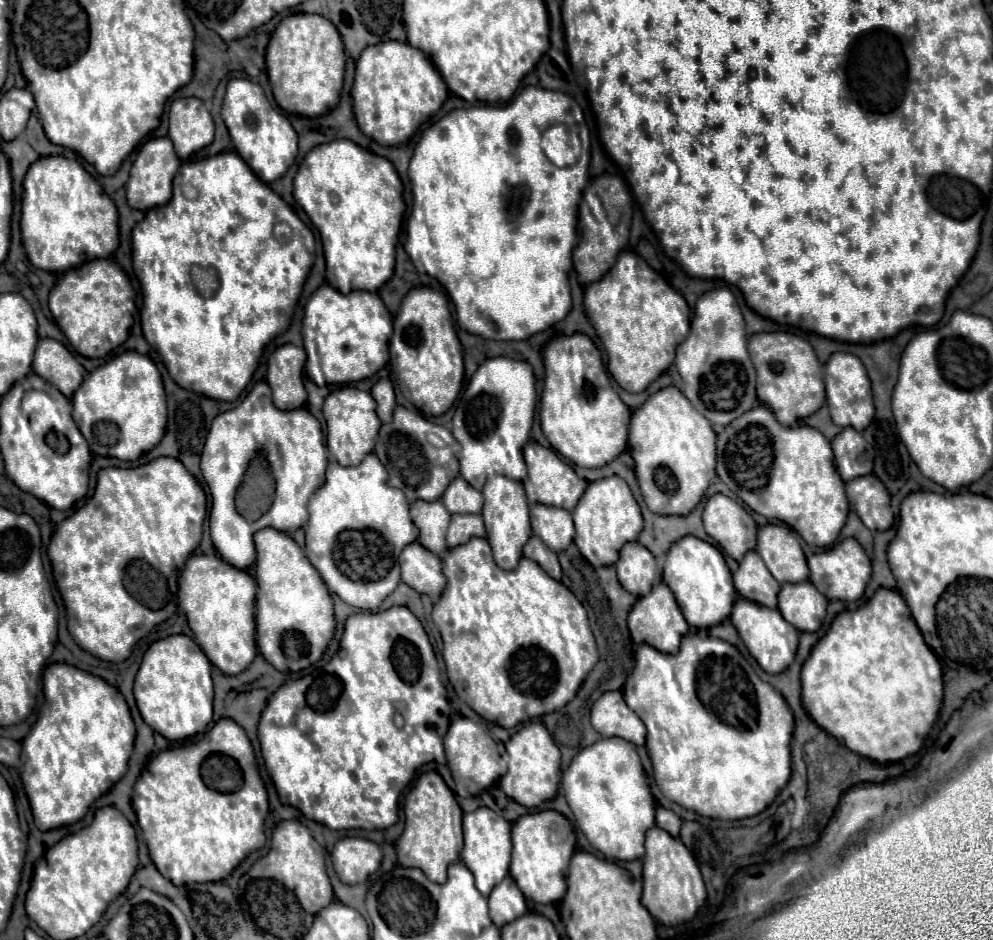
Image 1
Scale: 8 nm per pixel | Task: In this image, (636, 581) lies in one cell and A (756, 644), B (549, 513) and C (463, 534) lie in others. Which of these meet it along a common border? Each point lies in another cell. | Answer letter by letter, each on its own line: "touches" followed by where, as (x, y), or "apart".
A: apart
B: apart
C: apart

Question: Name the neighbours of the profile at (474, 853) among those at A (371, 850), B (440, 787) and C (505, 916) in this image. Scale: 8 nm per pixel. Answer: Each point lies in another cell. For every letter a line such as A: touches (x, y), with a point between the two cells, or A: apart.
A: apart
B: touches (462, 837)
C: touches (496, 884)

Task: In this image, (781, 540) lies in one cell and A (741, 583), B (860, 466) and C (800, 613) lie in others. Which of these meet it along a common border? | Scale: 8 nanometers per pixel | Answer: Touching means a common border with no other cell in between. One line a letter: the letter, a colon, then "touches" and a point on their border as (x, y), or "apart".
A: touches (767, 567)
B: apart
C: touches (794, 582)

